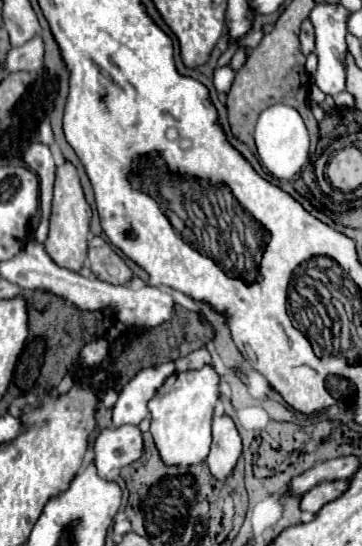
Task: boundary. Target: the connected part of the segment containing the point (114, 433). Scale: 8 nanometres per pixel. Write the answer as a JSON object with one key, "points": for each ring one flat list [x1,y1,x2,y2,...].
{"points":[[121,425,103,429,93,445,95,467,99,477,105,477,113,469,121,469,141,457,143,439,135,425]]}

